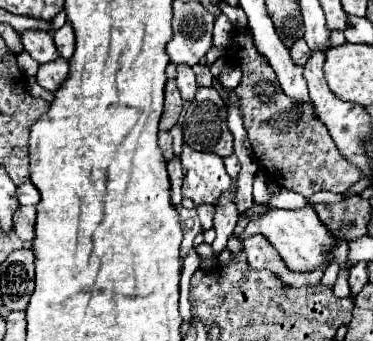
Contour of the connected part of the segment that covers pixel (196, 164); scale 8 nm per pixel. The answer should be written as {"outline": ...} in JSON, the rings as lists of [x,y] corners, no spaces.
{"outline":[[[182,146],[182,170],[184,170],[184,198],[190,198],[196,206],[216,204],[220,194],[232,186],[232,178],[224,170],[224,160],[214,152],[196,152],[190,146]]]}

